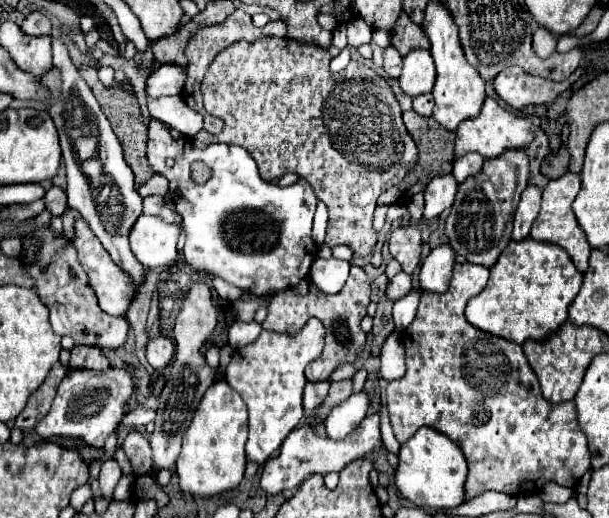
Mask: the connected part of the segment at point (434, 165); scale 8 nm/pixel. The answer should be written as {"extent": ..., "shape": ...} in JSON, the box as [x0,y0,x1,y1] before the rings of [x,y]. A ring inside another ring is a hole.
{"extent":[379,111,455,205],"shape":[[[403,111],[403,123],[405,123],[407,131],[411,133],[413,141],[419,147],[419,161],[417,161],[417,167],[399,185],[395,185],[389,193],[385,193],[379,199],[379,205],[407,205],[409,199],[415,193],[423,191],[425,183],[429,183],[435,177],[443,177],[443,175],[449,175],[451,173],[453,149],[455,149],[455,133],[443,129],[433,117],[421,117],[415,111]],[[383,199],[385,199],[385,203],[383,203]]]}

